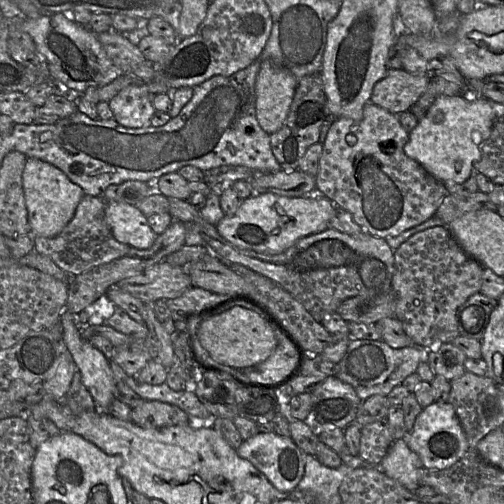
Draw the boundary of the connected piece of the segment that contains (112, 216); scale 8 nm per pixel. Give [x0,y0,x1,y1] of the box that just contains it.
[104,201,157,249]

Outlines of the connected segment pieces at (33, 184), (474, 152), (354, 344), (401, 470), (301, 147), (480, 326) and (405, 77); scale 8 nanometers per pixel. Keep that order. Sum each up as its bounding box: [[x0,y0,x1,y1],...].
[[22,158,85,236],[404,96,497,183],[335,339,425,401],[379,439,422,492],[270,74,328,171],[457,292,497,339],[370,69,430,115]]

